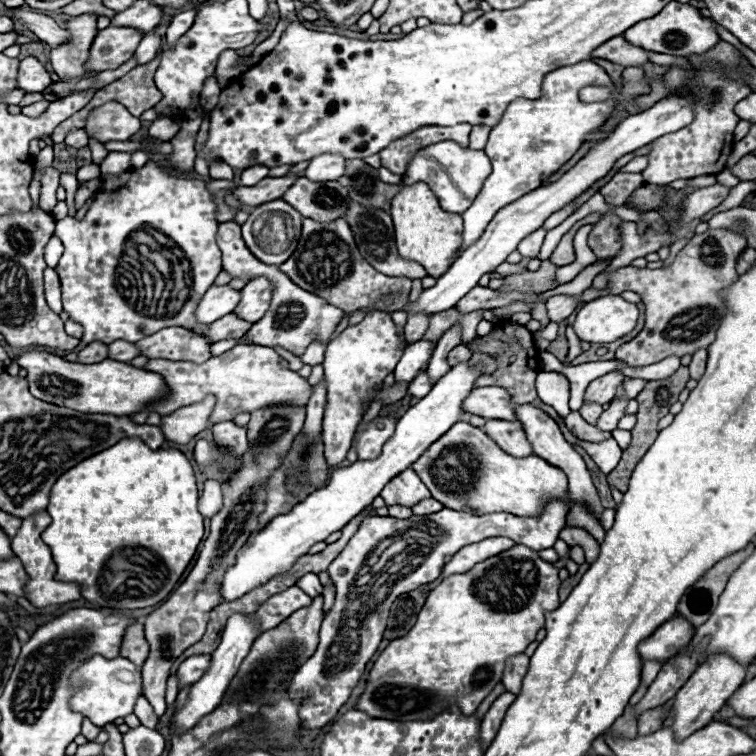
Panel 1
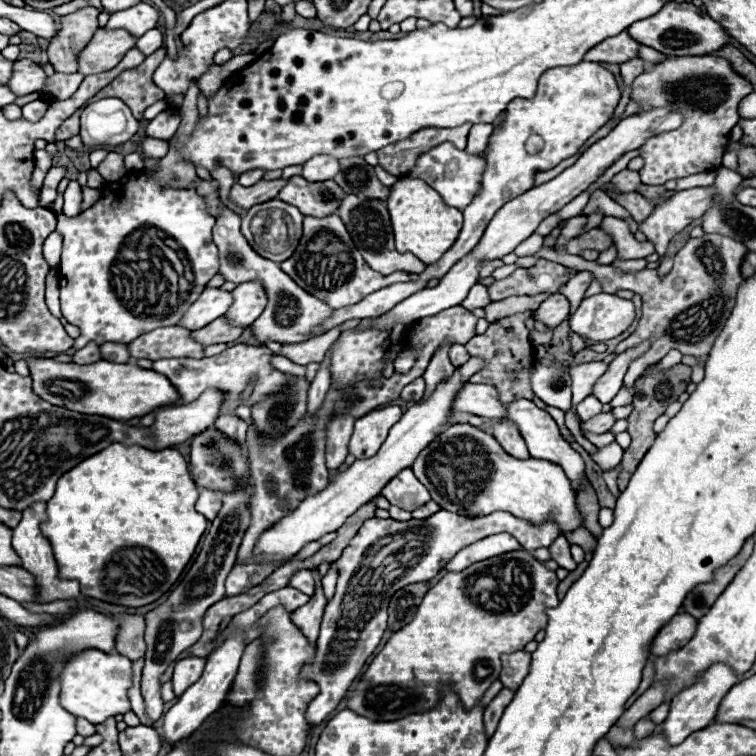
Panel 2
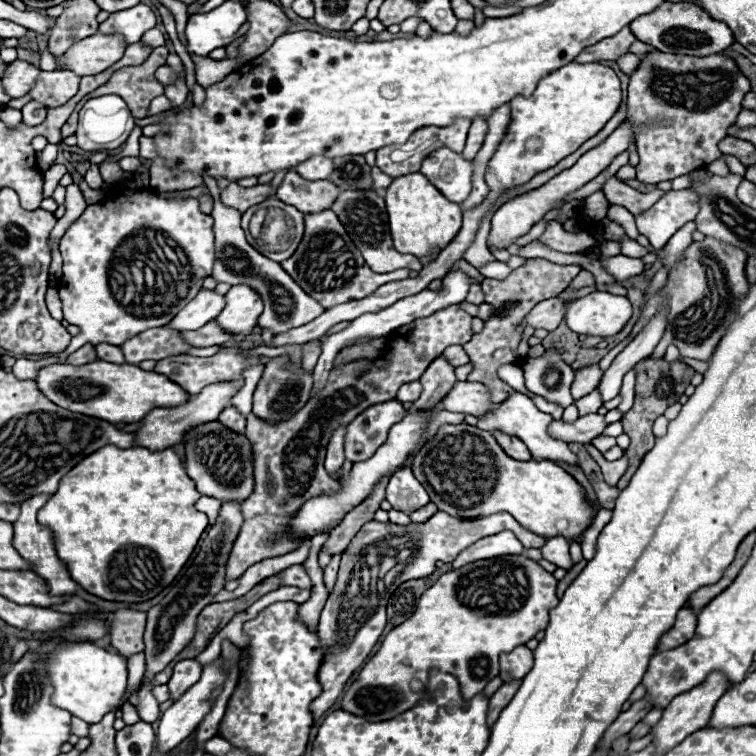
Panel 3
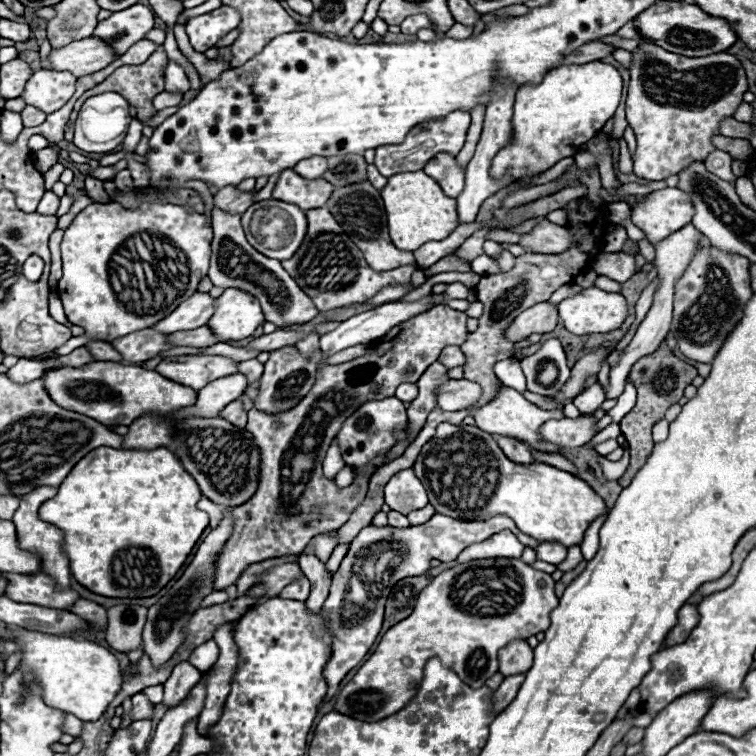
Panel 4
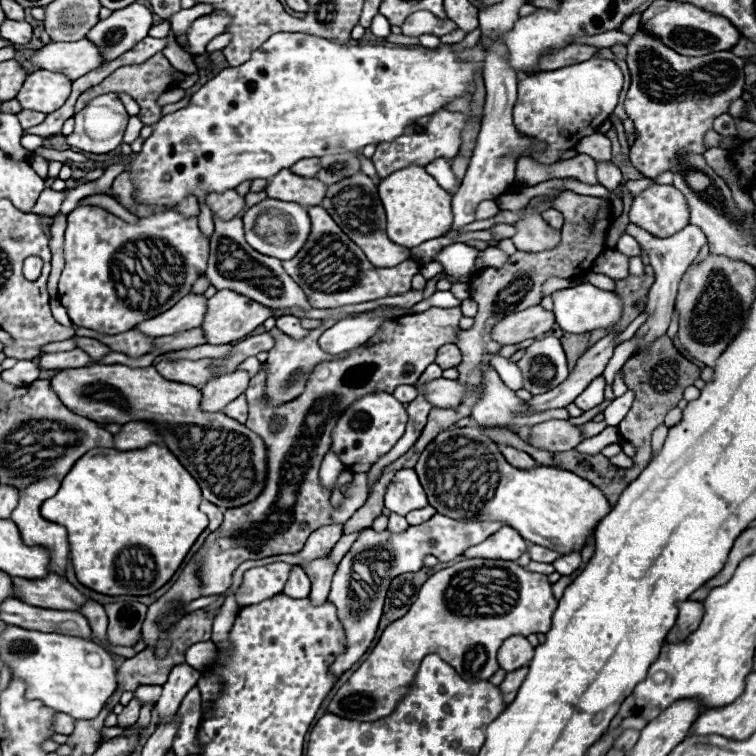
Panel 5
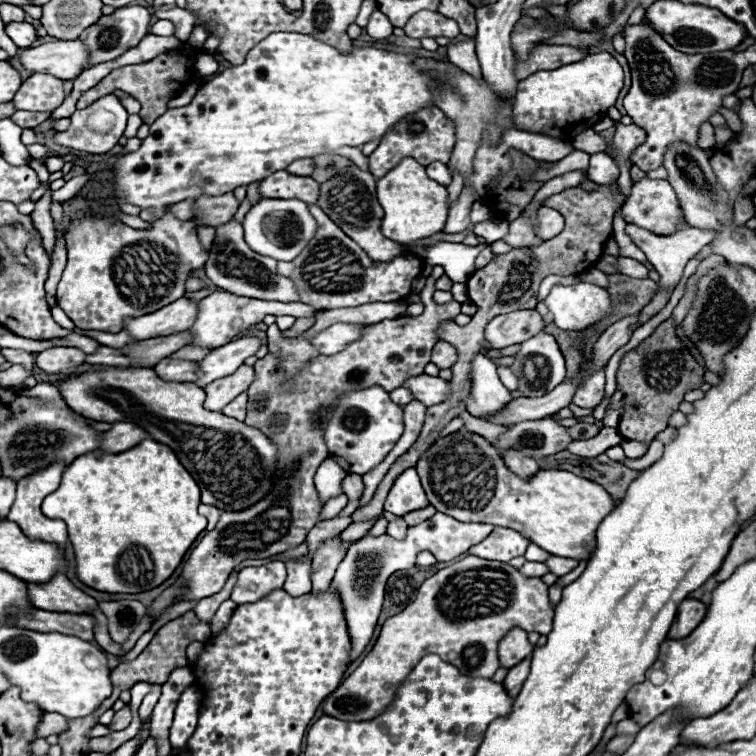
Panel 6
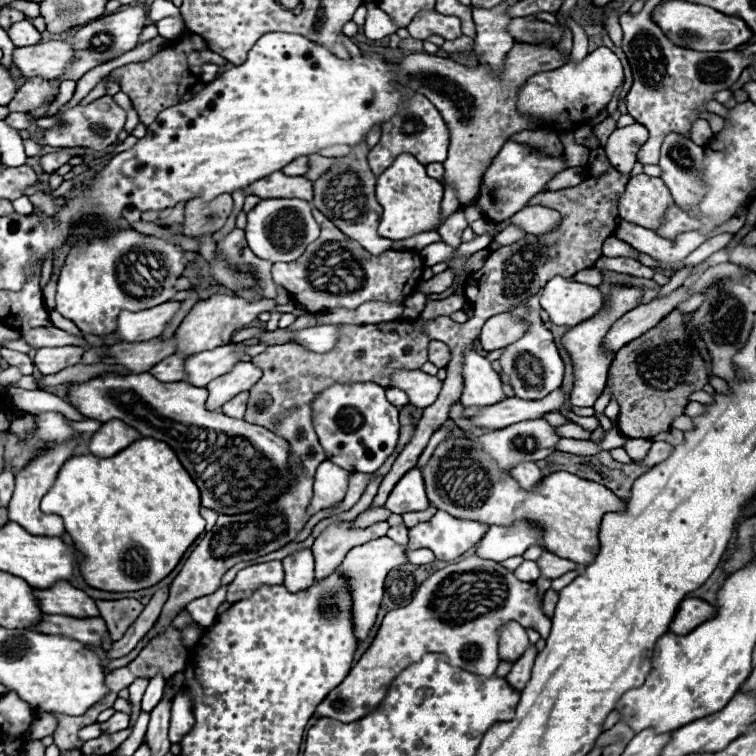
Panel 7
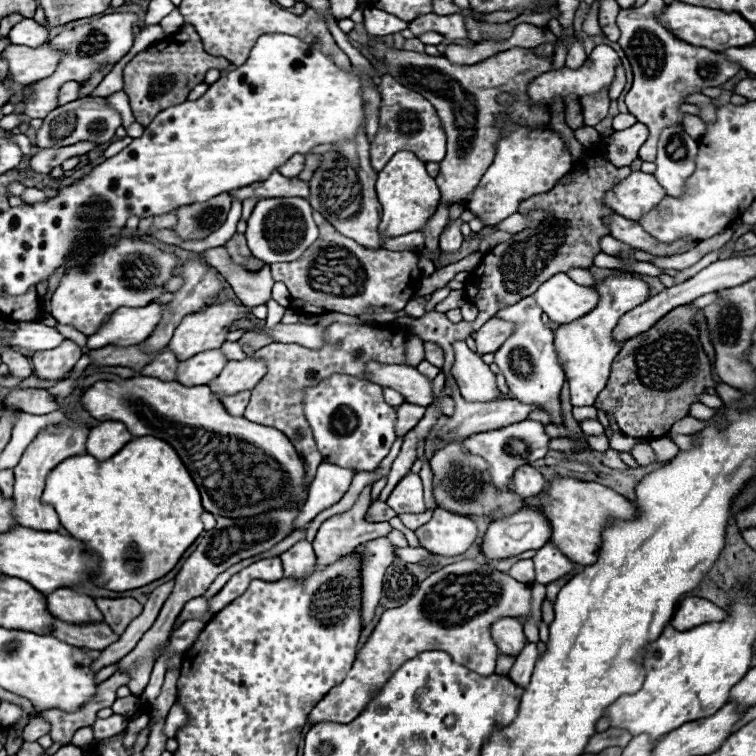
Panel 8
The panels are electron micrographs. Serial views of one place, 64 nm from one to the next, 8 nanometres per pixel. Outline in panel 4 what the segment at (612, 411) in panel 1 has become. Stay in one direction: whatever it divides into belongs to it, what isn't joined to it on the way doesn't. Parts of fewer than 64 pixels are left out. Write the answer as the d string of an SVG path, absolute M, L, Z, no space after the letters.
M594 416L586 418L562 418L562 420L548 420L540 426L540 438L542 442L556 444L558 448L578 448L584 446L588 440L592 440L594 432Z

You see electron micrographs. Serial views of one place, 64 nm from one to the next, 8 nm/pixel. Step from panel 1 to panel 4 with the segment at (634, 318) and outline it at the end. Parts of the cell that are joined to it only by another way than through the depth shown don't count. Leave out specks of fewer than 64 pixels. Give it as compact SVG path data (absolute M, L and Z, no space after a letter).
M596 286L564 298L556 308L564 328L576 336L616 330L628 316L622 294L604 292Z

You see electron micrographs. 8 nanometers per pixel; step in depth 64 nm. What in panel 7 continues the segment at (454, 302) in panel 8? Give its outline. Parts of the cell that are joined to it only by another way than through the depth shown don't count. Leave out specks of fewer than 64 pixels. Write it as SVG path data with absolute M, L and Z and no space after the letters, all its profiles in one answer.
M452 294L444 300L431 300L429 295L426 295L426 298L426 308L418 320L428 320L428 318L436 318L436 316L450 316L452 312L464 308L464 302L466 302L464 296L458 296L458 294Z

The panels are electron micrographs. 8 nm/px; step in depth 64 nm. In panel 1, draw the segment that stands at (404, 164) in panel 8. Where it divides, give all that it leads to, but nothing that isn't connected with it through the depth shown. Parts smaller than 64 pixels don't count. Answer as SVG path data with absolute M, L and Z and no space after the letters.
M424 182L400 184L400 192L392 198L390 214L394 220L396 246L400 256L420 262L428 276L438 278L452 264L452 256L462 244L462 216L444 212L438 204L436 194Z

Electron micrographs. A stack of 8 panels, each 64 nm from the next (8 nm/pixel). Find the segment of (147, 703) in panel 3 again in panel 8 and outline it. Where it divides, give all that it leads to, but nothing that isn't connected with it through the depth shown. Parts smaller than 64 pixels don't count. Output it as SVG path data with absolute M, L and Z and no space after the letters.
M112 714L110 718L98 718L92 726L92 732L94 732L96 740L102 740L102 738L110 738L110 736L120 734L126 726L128 726L128 720L124 716Z

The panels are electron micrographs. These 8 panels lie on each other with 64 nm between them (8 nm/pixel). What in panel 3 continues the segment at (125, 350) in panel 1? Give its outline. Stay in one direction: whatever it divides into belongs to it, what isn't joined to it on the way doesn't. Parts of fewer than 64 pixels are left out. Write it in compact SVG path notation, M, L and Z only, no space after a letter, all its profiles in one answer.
M98 344L98 346L94 346L96 348L96 356L98 356L98 360L106 360L106 362L116 362L116 364L120 364L120 362L124 362L124 354L120 352L120 348L118 346L112 346L112 344Z

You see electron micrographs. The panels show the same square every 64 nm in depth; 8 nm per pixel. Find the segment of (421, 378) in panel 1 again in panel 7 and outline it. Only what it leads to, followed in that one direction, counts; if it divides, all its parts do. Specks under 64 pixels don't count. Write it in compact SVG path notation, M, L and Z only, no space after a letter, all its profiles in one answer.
M386 388L386 398L388 398L390 404L396 404L398 408L402 408L402 406L408 404L406 392L402 392L402 390L398 390L398 388Z

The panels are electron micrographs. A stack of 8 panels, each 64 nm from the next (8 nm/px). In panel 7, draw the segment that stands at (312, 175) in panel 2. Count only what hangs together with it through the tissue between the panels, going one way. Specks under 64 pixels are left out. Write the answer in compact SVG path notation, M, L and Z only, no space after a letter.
M300 156L300 158L292 160L290 164L286 164L286 166L282 168L282 172L284 172L286 176L304 176L304 172L308 172L308 158Z

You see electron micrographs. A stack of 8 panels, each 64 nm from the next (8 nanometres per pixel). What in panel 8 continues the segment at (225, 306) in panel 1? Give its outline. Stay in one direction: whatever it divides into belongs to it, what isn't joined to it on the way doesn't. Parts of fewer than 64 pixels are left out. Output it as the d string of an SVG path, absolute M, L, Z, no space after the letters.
M148 304L144 308L118 308L116 312L112 312L108 322L98 328L98 332L88 336L88 350L112 344L140 344L140 340L148 338L156 328L156 324L160 322L160 314L160 304Z

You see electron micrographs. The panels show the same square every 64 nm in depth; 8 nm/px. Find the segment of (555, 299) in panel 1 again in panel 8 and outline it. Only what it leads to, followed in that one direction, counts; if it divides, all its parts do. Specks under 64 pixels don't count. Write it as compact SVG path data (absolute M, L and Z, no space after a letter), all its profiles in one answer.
M490 318L480 330L474 332L476 352L478 354L492 354L492 352L496 352L496 348L500 348L500 344L504 344L504 340L512 334L512 330L514 330L514 326L510 322Z

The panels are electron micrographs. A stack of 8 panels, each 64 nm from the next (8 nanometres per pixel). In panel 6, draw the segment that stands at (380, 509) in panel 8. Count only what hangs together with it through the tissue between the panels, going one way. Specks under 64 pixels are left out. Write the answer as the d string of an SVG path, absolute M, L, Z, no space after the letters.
M380 514L380 516L376 516L376 518L370 518L370 520L364 520L364 522L354 522L354 524L350 524L350 526L342 532L342 538L344 538L346 542L362 538L362 536L372 528L372 524L374 524L378 518L382 518L382 516L384 516L384 514Z

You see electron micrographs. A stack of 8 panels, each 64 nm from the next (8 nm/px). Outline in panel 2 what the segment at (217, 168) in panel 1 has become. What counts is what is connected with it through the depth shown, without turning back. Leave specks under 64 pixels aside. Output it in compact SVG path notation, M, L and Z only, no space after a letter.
M218 168L218 170L212 172L212 178L218 180L218 184L220 184L220 188L218 188L220 196L226 198L228 192L230 192L230 186L234 184L234 176L230 174L230 170L226 170L226 168Z

